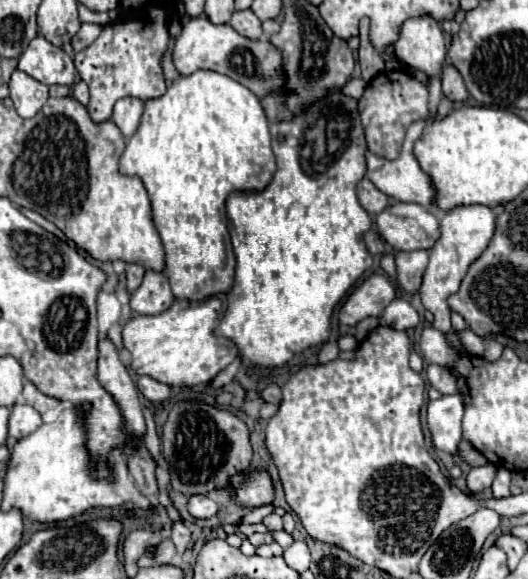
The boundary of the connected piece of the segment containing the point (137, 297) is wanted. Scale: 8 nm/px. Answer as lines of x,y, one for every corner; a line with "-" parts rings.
148,270
142,286
132,294
130,306
136,314
160,314
168,310
174,300
166,274

